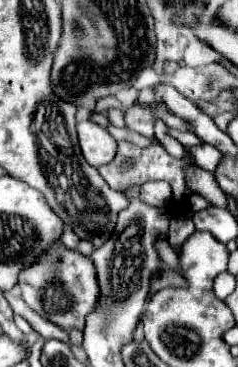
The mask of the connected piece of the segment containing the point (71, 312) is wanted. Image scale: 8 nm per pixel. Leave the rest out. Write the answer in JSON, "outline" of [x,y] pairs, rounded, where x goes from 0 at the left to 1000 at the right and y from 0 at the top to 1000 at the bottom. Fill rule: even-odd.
{"outline":[[[256,657],[223,662],[181,684],[172,706],[155,717],[130,717],[80,744],[80,771],[97,820],[206,869],[214,880],[265,891],[273,902],[357,891],[357,864],[399,847],[399,826],[416,815],[416,777],[399,766],[399,722],[374,700],[340,695],[324,678],[282,678]]]}

